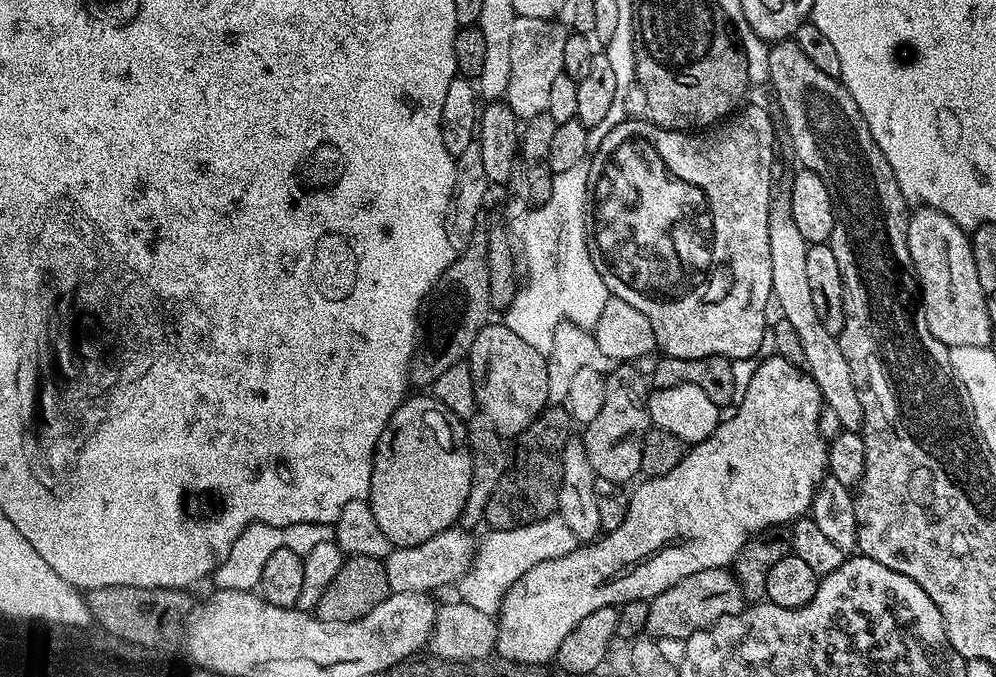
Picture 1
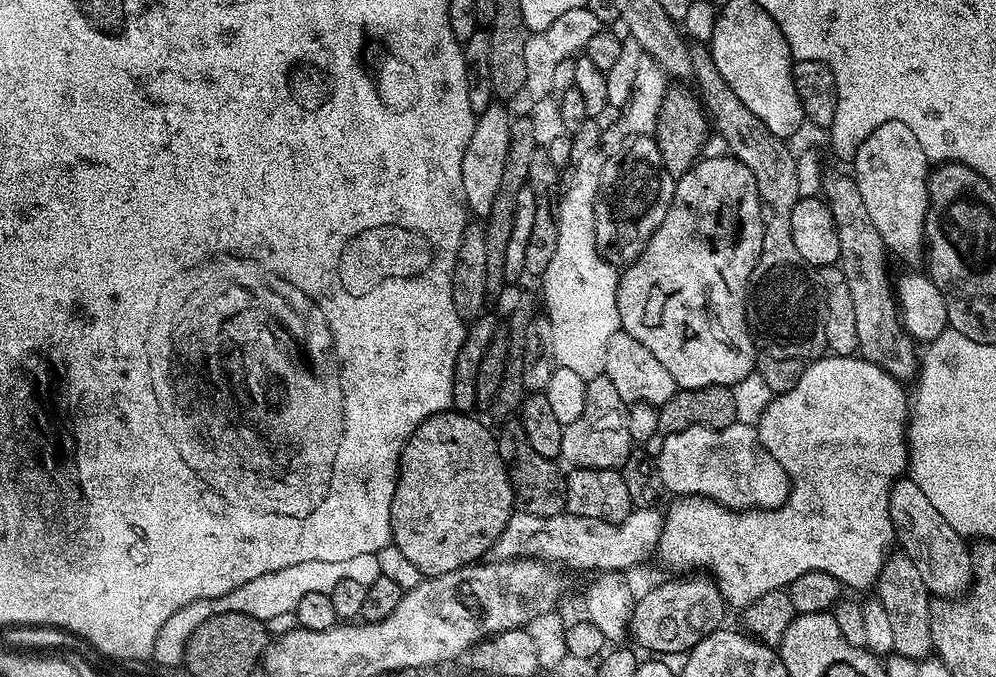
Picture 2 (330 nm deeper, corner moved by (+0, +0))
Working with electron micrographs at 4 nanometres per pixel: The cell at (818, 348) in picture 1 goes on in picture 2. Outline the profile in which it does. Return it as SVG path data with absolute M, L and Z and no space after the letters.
M911 478L897 479L889 489L888 514L892 519L895 543L914 562L924 586L933 597L954 598L969 587L972 581L972 561L969 549L964 549L965 537L959 536L954 526L950 526L950 522L946 522L946 518L934 510L930 498L918 490Z

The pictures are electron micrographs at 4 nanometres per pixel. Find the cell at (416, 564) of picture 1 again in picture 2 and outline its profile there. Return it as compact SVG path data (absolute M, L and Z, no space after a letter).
M655 507L638 508L630 513L621 524L602 522L598 518L582 518L571 514L559 516L531 516L517 511L506 522L502 534L492 543L491 555L496 560L543 560L553 565L564 563L568 568L592 568L593 573L598 572L624 572L635 564L640 564L648 554L657 549L660 540L661 513Z

